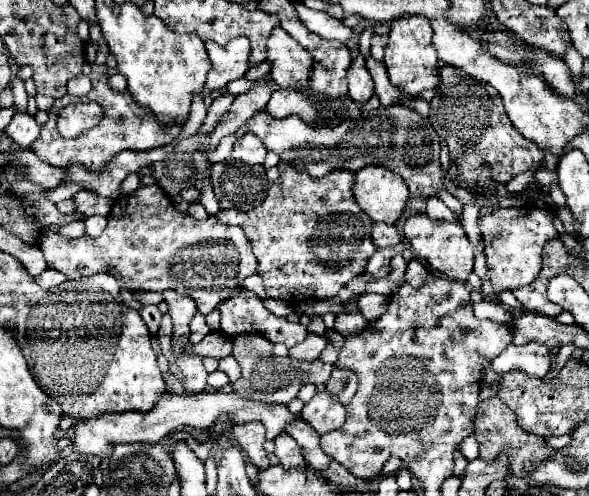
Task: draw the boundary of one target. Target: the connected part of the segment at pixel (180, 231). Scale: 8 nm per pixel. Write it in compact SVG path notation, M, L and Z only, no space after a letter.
M141 185L133 195L115 199L107 221L99 239L61 239L53 231L41 235L39 247L45 253L47 265L67 279L115 269L127 289L179 291L197 303L201 315L211 313L221 301L237 295L243 279L257 269L251 243L245 239L241 227L221 225L215 217L197 221L177 211L173 201L157 185Z

